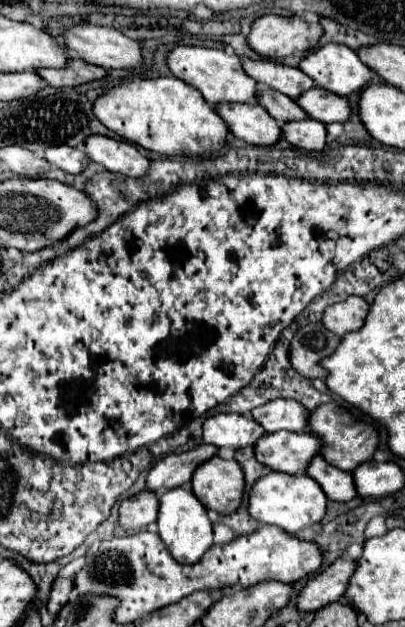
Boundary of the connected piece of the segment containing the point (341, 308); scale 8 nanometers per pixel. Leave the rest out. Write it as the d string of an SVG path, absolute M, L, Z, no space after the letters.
M349 296L345 302L327 306L321 322L325 328L335 332L337 336L345 336L363 326L367 312L369 312L369 304L363 298Z

